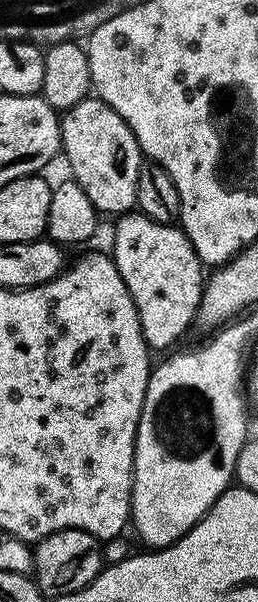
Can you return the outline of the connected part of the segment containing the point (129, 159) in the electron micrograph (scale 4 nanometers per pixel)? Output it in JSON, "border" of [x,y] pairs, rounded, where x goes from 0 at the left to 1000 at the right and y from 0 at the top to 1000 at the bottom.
{"border":[[[341,161],[240,186],[236,209],[236,251],[252,264],[260,257],[260,271],[275,276],[271,296],[329,314],[329,327],[345,327],[368,349],[403,359],[496,355],[523,344],[531,287],[562,269],[562,259],[531,241],[531,228],[516,228],[500,208],[484,208],[477,196],[407,174],[399,164]]]}

